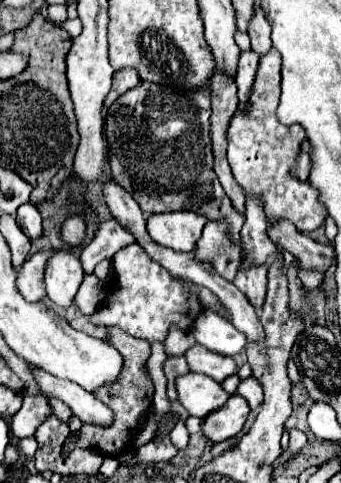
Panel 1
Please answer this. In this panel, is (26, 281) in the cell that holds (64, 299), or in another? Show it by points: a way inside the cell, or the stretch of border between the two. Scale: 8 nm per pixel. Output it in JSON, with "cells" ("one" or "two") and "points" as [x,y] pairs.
{"cells":"two","points":[[46,296],[47,291],[46,284],[44,281],[44,271],[47,262],[49,261],[49,258],[52,256],[52,251]]}

